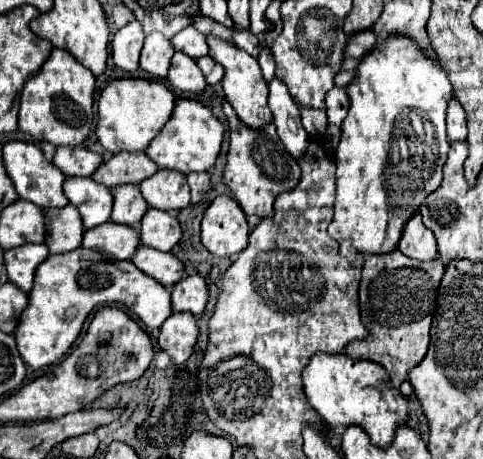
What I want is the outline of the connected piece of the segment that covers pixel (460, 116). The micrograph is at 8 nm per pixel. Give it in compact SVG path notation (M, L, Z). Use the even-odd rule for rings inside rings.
M451 99L449 109L447 109L447 139L449 139L449 143L465 141L465 139L467 139L465 111L463 111L463 107L459 105L457 99Z

